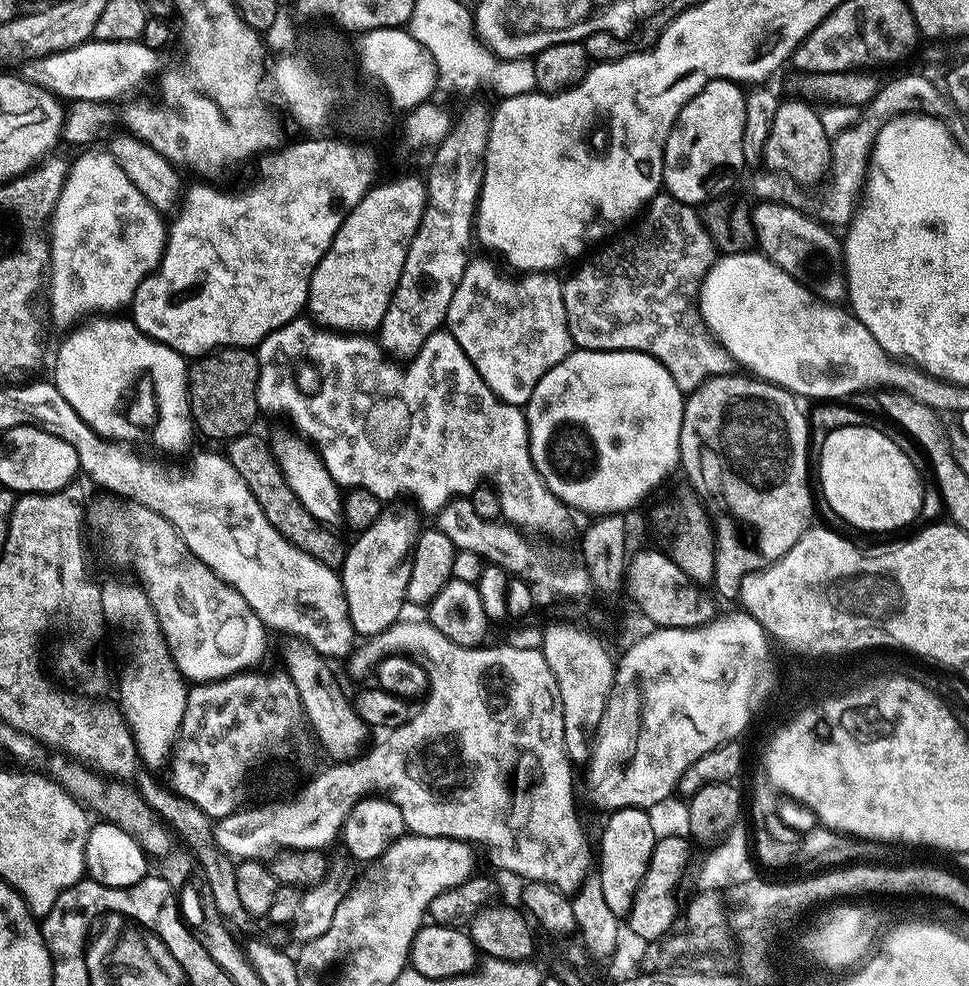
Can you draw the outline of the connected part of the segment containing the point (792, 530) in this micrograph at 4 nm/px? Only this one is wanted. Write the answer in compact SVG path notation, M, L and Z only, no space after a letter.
M729 374L726 376L711 376L692 392L687 393L684 401L684 413L682 414L682 428L684 430L684 444L688 444L688 436L692 436L692 440L696 440L696 444L700 444L700 436L704 436L706 441L706 449L709 453L720 456L720 466L718 465L718 479L724 486L724 496L728 496L728 504L732 504L732 508L736 508L736 512L740 512L740 516L744 520L748 519L762 526L761 537L764 540L762 546L771 548L776 546L779 553L785 552L794 546L794 542L798 542L798 538L802 538L802 534L813 523L812 520L812 488L808 485L808 452L810 453L810 420L800 409L801 401L797 399L791 392L787 392L784 388L779 388L776 384L769 384L767 380L753 378L748 374Z

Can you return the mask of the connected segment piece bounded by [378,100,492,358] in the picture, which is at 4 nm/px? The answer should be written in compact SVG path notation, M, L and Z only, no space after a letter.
M471 101L471 105L455 119L450 134L436 146L432 154L432 164L425 181L427 209L411 239L402 278L378 329L380 344L389 355L396 358L415 356L426 338L443 327L452 294L470 260L468 246L471 246L474 234L476 204L480 196L486 138L489 137L492 113L490 108L478 101Z

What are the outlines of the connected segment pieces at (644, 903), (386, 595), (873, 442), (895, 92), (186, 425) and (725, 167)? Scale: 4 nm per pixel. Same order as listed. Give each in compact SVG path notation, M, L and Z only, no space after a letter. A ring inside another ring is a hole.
M672 837L657 839L654 854L650 858L650 866L646 870L646 878L642 878L642 886L638 886L638 894L634 894L634 906L626 918L626 928L633 932L641 942L657 941L670 931L672 923L678 917L676 911L676 886L688 866L692 856L689 837Z
M384 510L375 523L355 537L357 540L352 545L347 545L338 573L357 637L382 634L401 619L400 611L406 608L408 599L406 586L410 582L412 547L416 545L417 535L416 520L410 513Z
M867 424L839 428L825 438L822 442L822 446L818 450L818 456L820 456L820 488L824 491L824 500L828 503L829 510L832 511L838 519L845 520L850 527L861 528L864 532L896 532L899 528L904 528L907 524L912 524L915 520L918 520L920 516L920 507L926 495L926 489L920 485L920 475L922 475L921 469L914 466L914 462L911 458L893 442L891 435L889 435L887 431L885 433L879 432L876 426L869 426Z
M900 76L883 85L872 101L863 106L862 111L853 119L852 123L841 127L840 131L831 137L832 162L830 171L822 186L820 197L816 200L815 219L825 226L847 226L851 224L852 217L856 215L857 201L840 200L840 191L844 187L853 188L854 191L863 193L868 183L868 164L872 161L872 147L876 145L878 134L882 126L895 116L909 114L936 114L939 108L946 104L946 96L939 87L935 88L924 76ZM852 155L852 168L844 169L848 160L844 156Z
M100 314L73 327L56 352L54 382L62 390L62 398L78 410L78 418L86 422L99 436L121 442L137 442L149 436L166 454L180 454L194 436L192 411L188 408L188 370L185 357L150 338L131 319L119 320L116 314Z
M711 80L706 87L678 114L664 147L664 182L663 191L678 198L678 202L700 206L709 199L711 192L720 192L724 188L723 180L731 172L745 167L742 158L742 126L746 126L745 89L734 80Z

